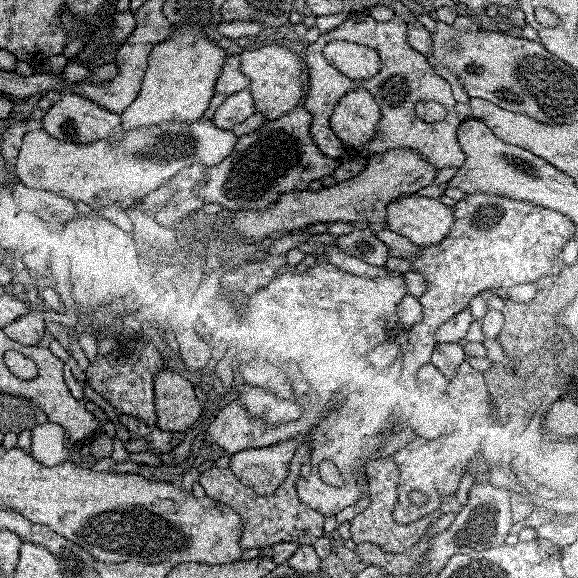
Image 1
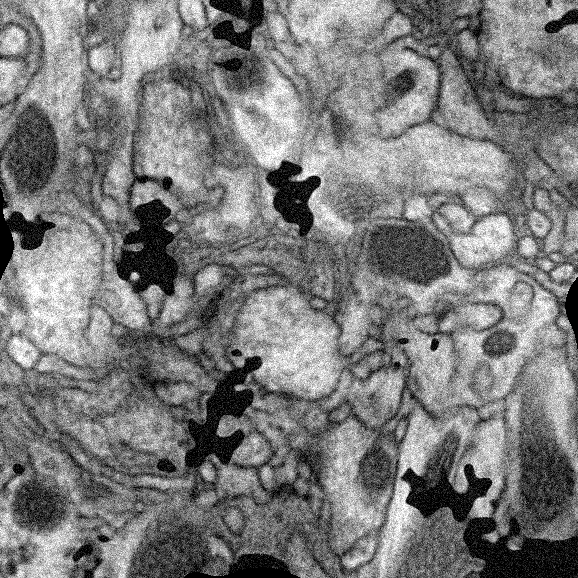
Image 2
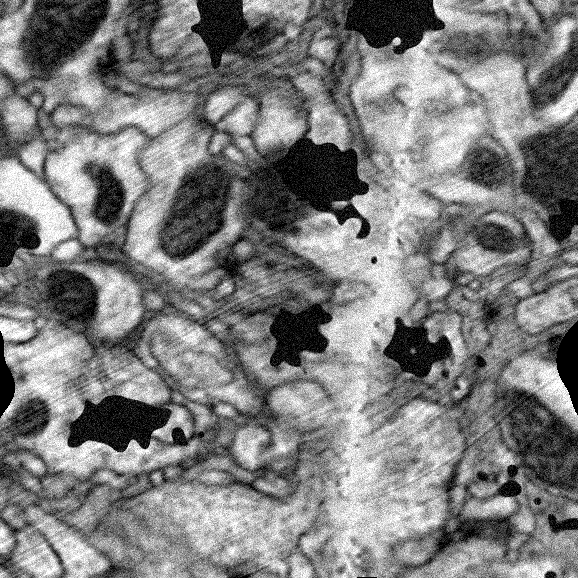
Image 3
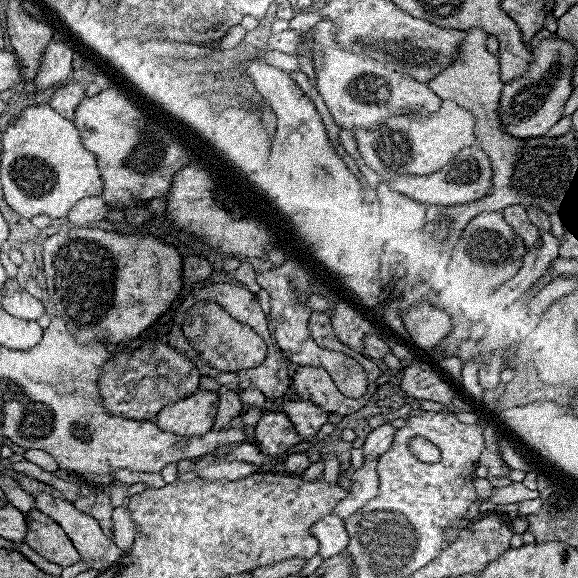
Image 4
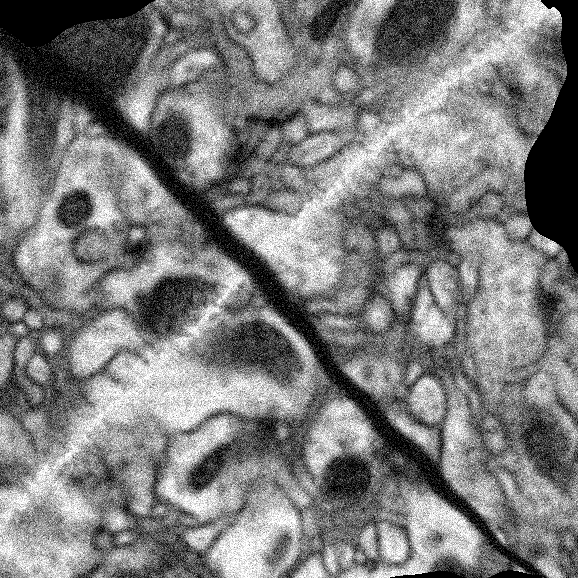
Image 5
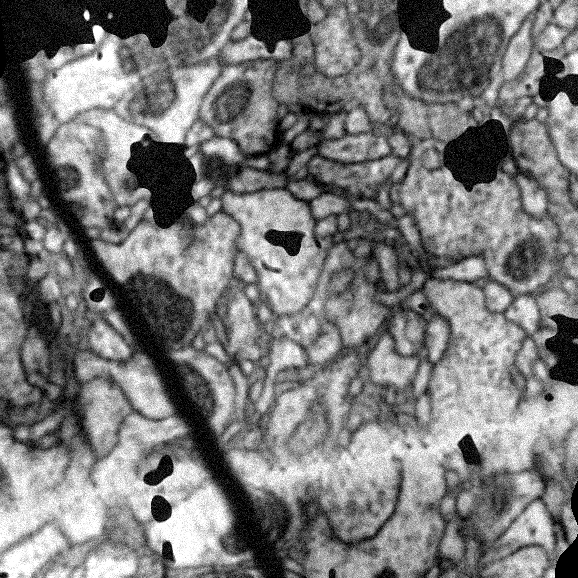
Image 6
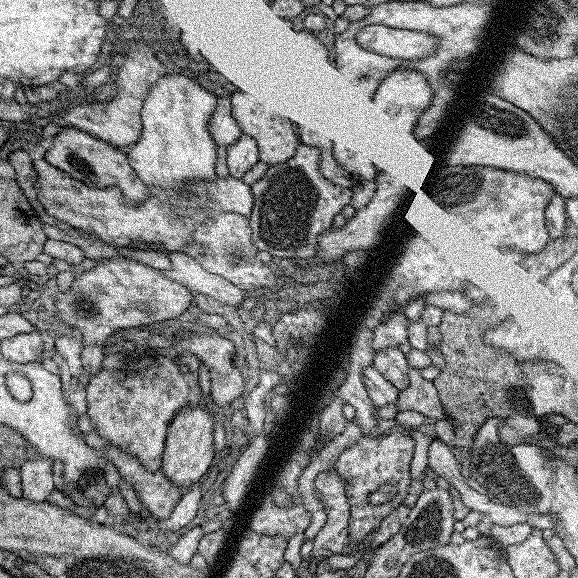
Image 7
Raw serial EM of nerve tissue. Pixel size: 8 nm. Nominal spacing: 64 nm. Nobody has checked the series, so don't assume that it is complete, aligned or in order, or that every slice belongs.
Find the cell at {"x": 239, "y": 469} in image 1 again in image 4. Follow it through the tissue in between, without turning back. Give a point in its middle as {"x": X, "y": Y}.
{"x": 309, "y": 418}

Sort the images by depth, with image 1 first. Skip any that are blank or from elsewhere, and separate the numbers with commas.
1, 7, 2, 5, 6, 3, 4

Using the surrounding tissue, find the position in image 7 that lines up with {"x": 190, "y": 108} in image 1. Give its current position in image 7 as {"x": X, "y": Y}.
{"x": 202, "y": 156}

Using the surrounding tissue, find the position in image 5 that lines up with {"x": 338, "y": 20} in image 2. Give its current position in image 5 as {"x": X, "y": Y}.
{"x": 260, "y": 538}

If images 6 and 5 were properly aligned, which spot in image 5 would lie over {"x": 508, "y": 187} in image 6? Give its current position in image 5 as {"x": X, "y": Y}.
{"x": 504, "y": 111}

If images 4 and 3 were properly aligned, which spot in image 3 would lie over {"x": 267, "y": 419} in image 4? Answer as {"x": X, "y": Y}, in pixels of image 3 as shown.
{"x": 245, "y": 434}

